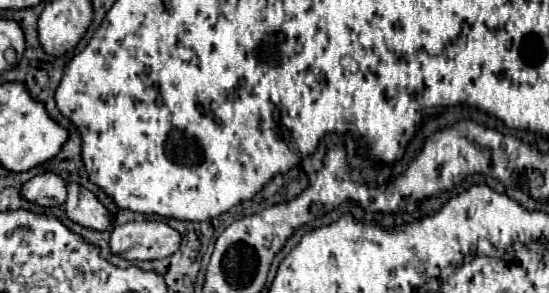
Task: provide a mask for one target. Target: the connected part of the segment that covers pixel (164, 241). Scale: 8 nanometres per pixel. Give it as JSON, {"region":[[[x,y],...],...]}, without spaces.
{"region":[[[132,221],[114,227],[110,249],[130,261],[152,261],[176,253],[180,241],[180,233],[164,221]]]}

